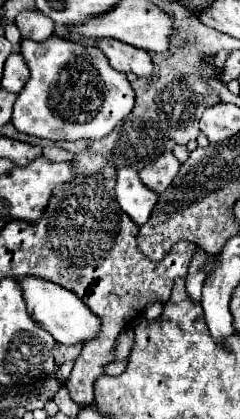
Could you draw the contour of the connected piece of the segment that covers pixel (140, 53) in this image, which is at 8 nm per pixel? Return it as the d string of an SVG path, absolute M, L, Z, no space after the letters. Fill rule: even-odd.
M97 39L95 45L105 53L109 65L121 73L133 71L137 77L149 77L153 73L153 63L145 49L131 47L117 39Z

